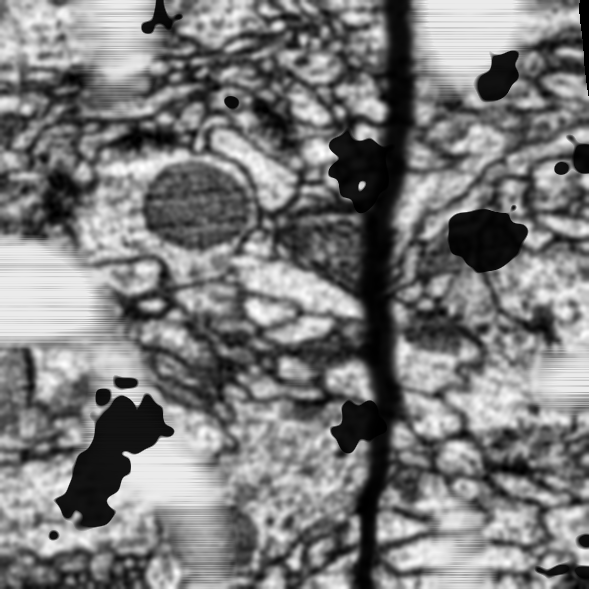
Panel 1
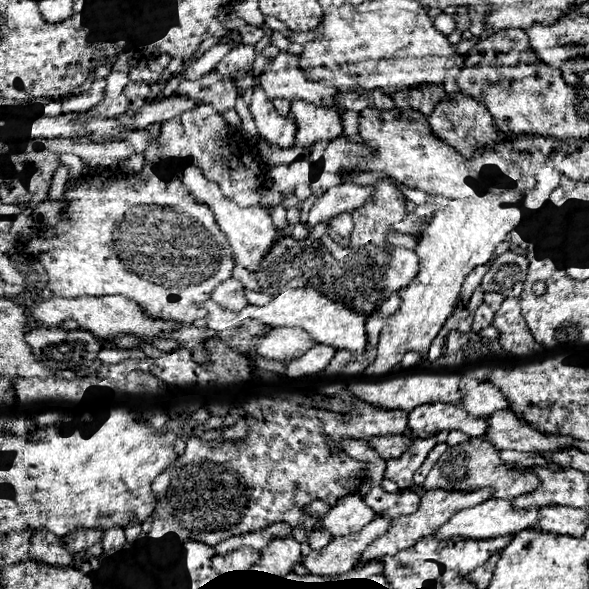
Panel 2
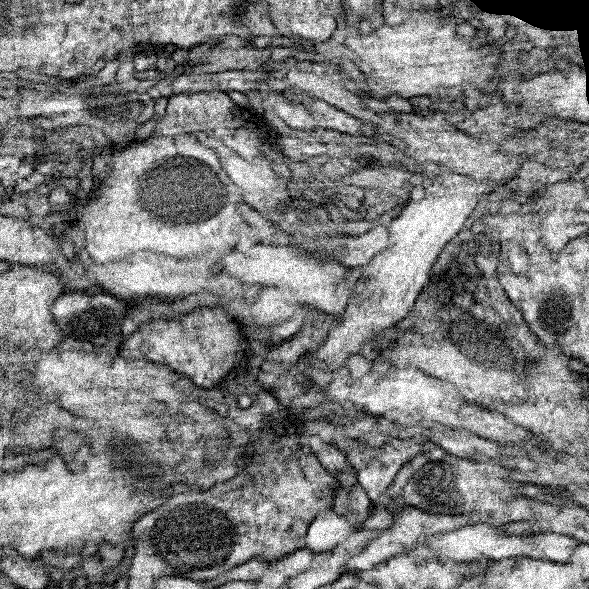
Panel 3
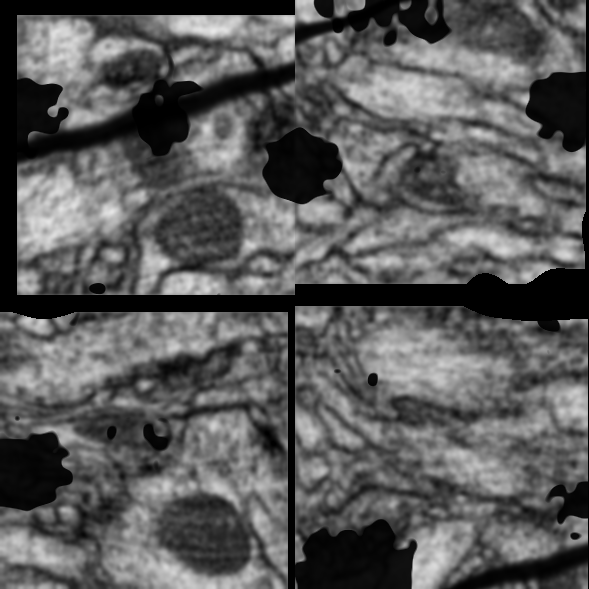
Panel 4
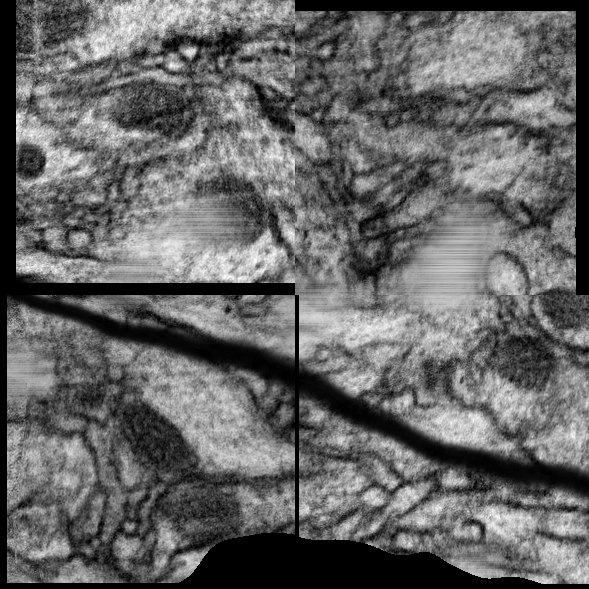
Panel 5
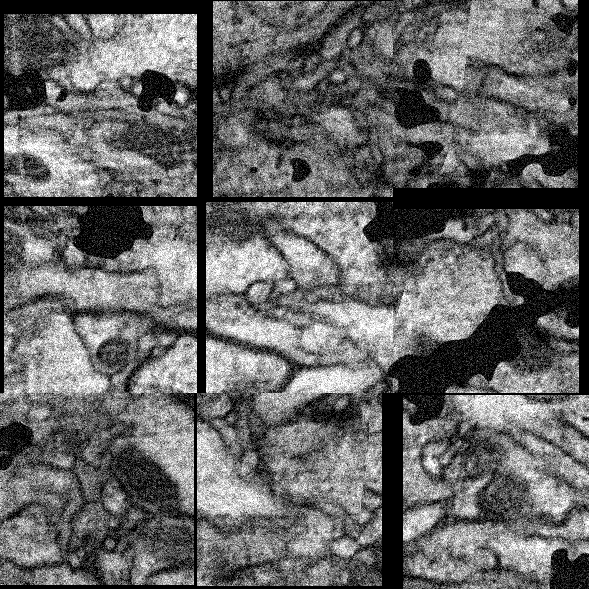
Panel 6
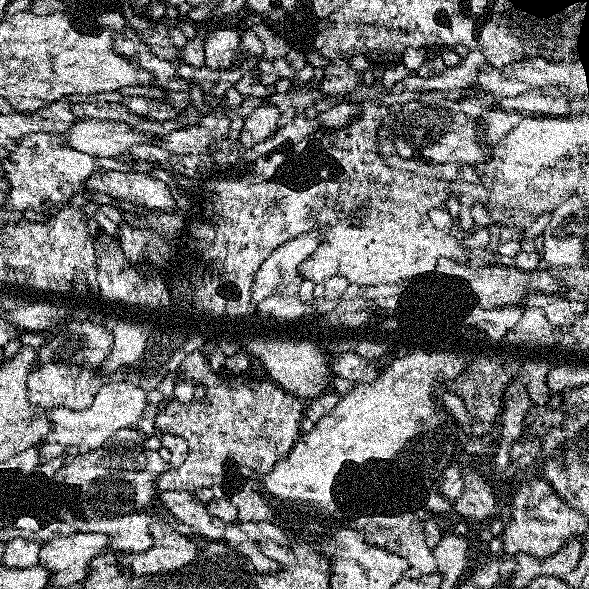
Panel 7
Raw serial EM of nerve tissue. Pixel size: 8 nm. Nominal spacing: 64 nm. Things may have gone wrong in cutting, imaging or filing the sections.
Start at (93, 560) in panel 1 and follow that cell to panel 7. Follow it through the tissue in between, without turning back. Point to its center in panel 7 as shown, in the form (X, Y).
(451, 554)

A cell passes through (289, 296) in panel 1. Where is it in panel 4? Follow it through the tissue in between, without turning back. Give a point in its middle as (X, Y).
(308, 3)

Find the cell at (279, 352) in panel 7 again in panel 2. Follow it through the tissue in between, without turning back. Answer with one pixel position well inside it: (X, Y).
(468, 234)

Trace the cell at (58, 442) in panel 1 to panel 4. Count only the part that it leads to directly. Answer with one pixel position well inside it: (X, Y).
(90, 159)

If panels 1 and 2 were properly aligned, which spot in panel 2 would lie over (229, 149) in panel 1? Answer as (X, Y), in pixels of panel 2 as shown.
(197, 191)

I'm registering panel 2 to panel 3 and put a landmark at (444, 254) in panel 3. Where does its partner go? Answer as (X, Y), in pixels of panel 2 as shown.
(468, 284)

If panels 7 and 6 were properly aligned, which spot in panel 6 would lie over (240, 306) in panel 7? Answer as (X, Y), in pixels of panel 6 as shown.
(354, 286)

